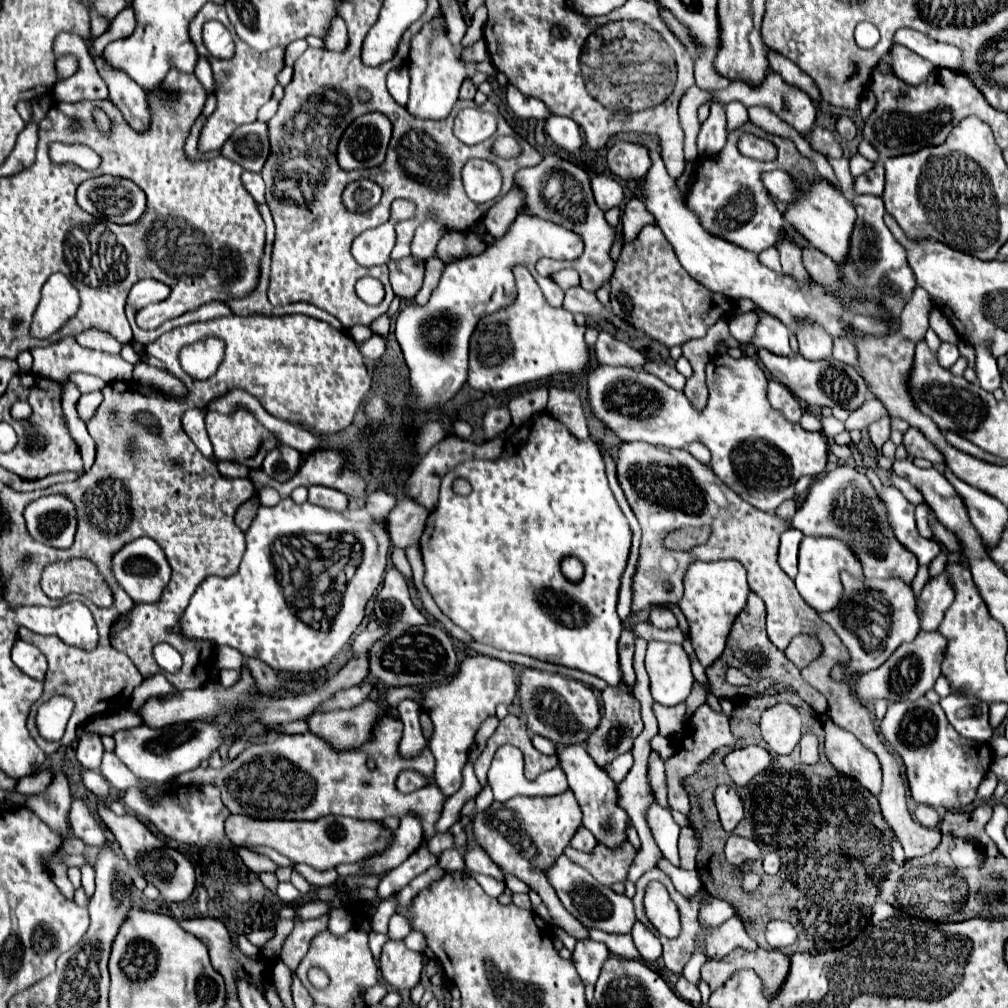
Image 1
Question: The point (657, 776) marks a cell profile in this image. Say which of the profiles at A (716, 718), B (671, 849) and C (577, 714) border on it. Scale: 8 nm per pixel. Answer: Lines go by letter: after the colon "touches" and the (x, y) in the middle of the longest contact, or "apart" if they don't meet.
A: touches (666, 784)
B: touches (660, 805)
C: apart

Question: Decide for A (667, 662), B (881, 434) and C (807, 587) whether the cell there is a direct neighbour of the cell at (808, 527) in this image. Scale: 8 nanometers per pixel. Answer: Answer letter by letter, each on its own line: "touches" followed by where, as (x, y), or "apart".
A: apart
B: apart
C: touches (844, 542)

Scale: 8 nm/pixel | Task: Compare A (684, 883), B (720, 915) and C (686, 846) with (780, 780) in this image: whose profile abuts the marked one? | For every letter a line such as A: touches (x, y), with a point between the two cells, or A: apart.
A: touches (701, 878)
B: touches (722, 899)
C: touches (695, 835)

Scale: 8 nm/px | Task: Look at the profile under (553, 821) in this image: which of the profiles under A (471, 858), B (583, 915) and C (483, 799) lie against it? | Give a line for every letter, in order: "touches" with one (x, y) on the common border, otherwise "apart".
A: touches (490, 858)
B: touches (559, 898)
C: touches (485, 809)

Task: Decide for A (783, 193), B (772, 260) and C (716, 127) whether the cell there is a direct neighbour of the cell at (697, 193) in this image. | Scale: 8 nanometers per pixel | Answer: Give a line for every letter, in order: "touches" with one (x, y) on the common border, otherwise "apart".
A: touches (771, 170)
B: touches (765, 249)
C: touches (719, 152)

